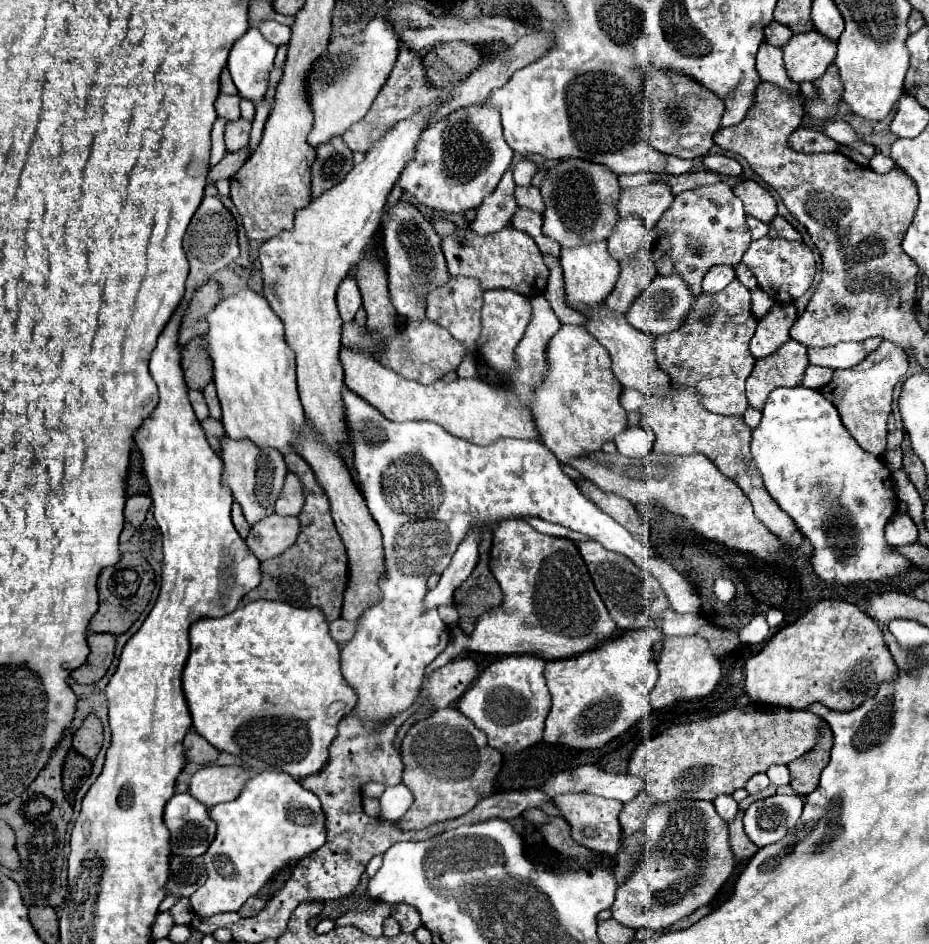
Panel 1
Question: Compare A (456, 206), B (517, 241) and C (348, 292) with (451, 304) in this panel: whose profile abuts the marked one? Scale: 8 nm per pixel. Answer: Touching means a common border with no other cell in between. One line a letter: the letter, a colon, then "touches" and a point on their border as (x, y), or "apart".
A: apart
B: touches (470, 278)
C: apart

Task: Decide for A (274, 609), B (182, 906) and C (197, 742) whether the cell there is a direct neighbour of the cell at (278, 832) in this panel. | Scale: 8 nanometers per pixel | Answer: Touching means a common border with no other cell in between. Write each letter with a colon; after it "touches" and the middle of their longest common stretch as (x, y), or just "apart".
A: touches (279, 770)
B: touches (191, 906)
C: apart

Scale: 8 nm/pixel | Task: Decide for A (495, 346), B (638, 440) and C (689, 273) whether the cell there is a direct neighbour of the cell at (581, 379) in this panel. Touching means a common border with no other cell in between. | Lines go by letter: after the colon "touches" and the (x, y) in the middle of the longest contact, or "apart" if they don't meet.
A: apart
B: touches (619, 433)
C: apart

